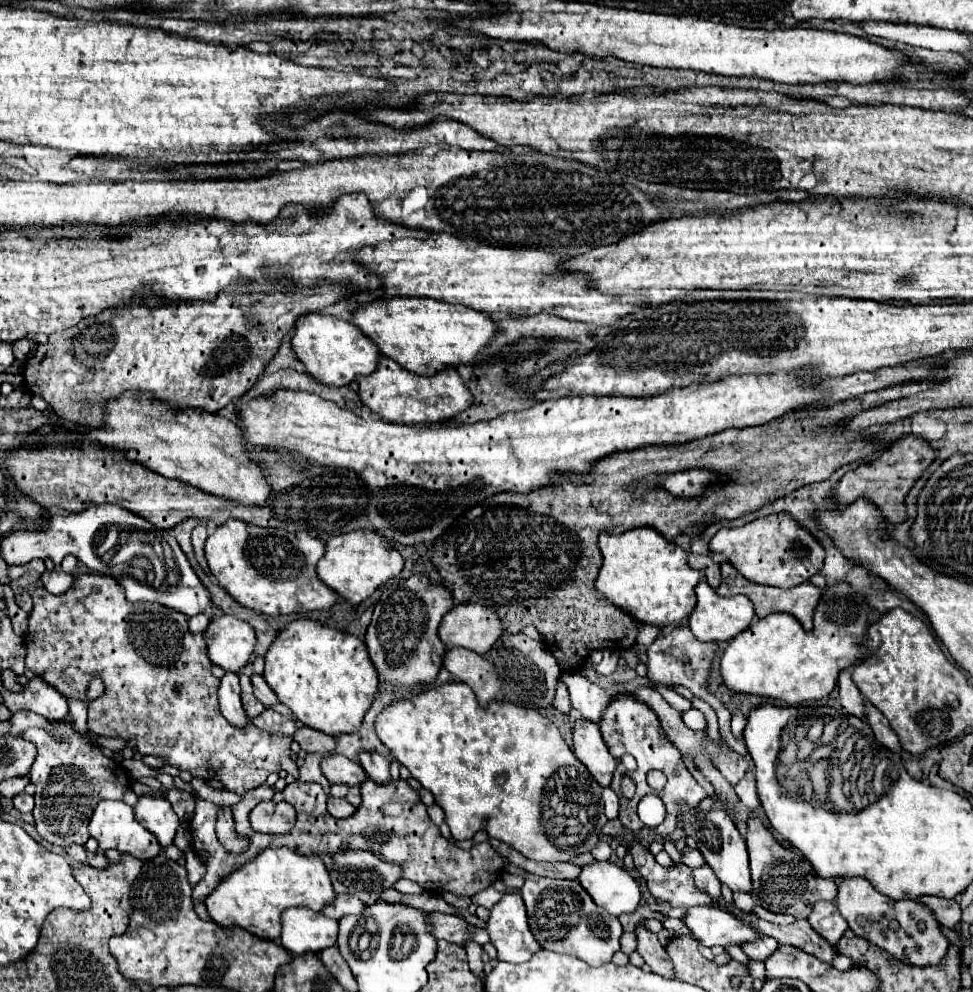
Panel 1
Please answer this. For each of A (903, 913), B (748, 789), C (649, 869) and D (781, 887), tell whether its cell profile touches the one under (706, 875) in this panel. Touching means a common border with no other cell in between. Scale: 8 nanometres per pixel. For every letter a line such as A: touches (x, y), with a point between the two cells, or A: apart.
A: apart
B: apart
C: touches (700, 889)
D: apart

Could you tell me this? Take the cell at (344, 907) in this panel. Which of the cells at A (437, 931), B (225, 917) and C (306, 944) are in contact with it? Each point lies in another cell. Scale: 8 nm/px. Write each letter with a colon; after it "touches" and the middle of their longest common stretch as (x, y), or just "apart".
A: apart
B: touches (330, 903)
C: touches (329, 917)

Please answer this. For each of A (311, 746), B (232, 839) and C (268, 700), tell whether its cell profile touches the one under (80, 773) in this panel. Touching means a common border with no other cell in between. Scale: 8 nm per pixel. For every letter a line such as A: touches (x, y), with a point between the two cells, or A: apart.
A: apart
B: apart
C: apart

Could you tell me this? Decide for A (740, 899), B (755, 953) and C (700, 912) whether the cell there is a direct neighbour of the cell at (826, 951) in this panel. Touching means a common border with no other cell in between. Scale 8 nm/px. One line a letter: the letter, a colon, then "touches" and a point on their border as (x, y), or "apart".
A: touches (741, 910)
B: touches (774, 938)
C: touches (745, 920)

